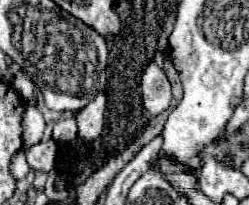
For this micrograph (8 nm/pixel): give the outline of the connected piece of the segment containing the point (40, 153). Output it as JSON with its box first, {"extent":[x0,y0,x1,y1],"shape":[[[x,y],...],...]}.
{"extent":[24,139,56,173],"shape":[[[52,139],[50,141],[40,141],[40,143],[32,145],[32,147],[28,147],[24,153],[26,153],[26,161],[28,161],[30,169],[48,173],[54,167],[56,143]]]}

